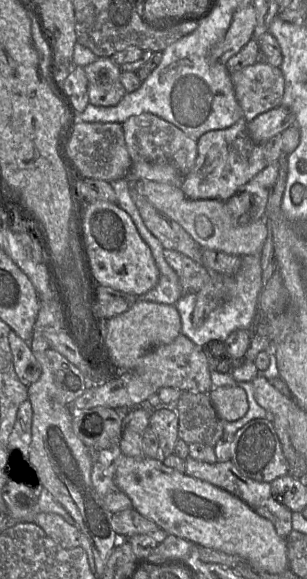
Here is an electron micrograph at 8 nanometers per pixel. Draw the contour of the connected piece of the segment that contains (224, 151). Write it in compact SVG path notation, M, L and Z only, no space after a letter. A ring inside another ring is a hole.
M243 117L231 127L204 133L197 139L197 156L193 169L184 176L179 187L192 200L219 199L226 201L268 164L263 154L263 144L251 139Z

